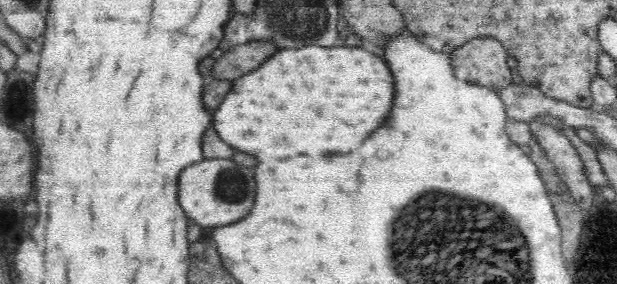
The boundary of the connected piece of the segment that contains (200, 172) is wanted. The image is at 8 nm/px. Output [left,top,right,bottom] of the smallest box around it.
[178,159,256,226]

